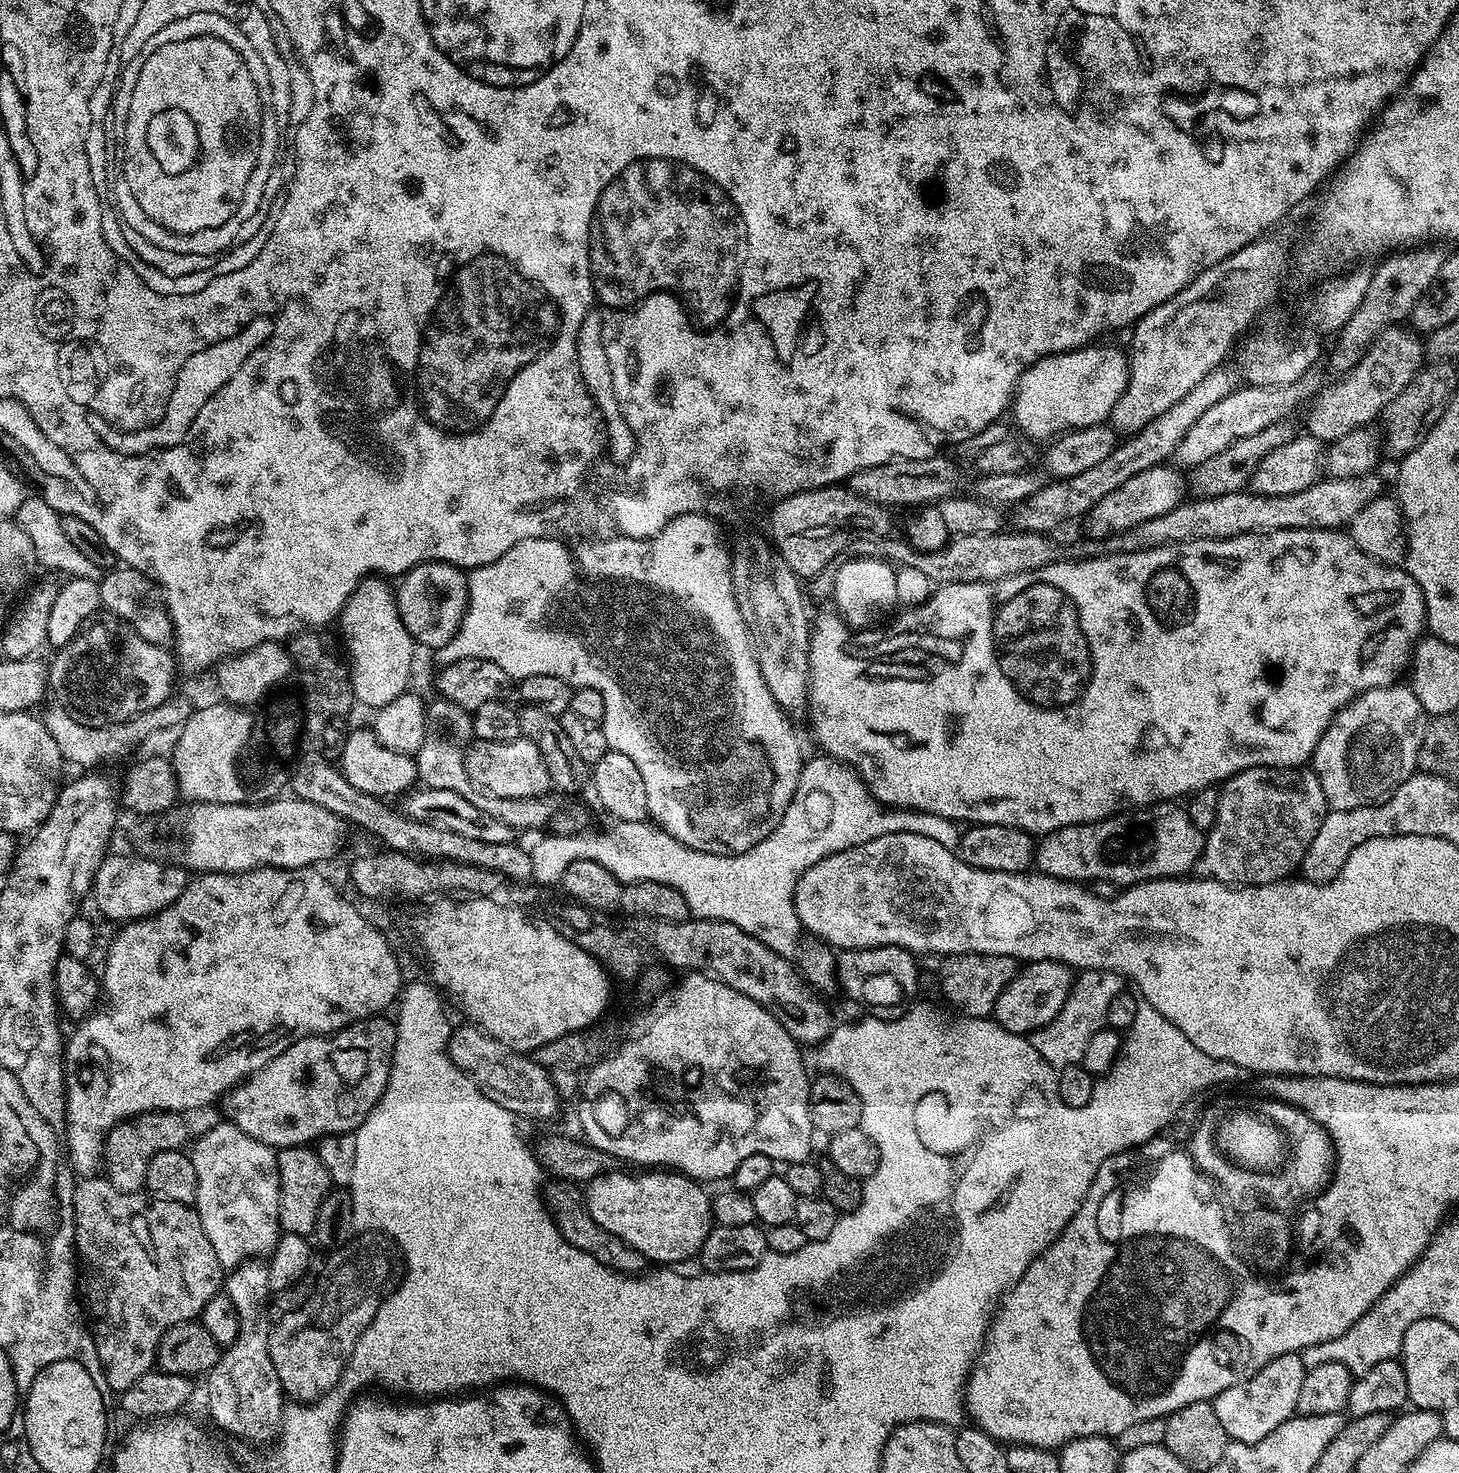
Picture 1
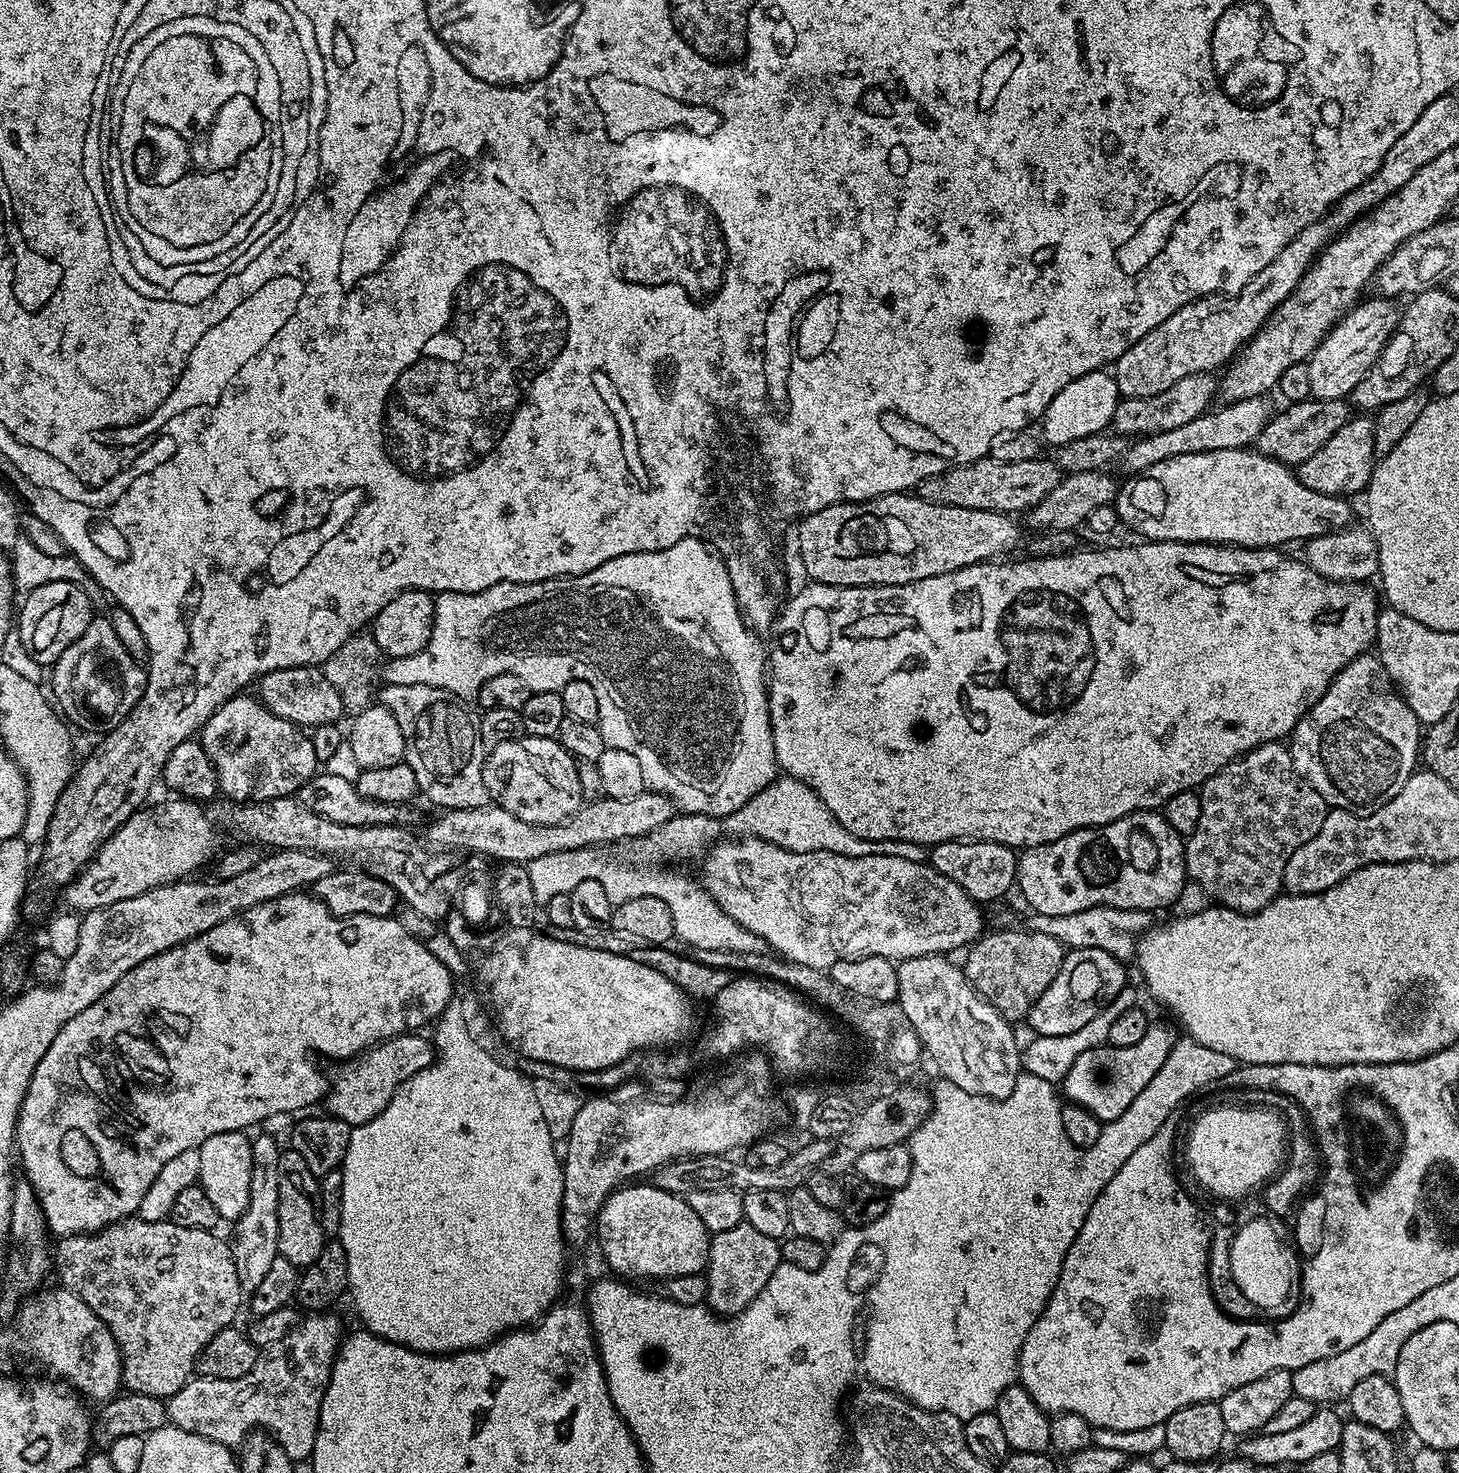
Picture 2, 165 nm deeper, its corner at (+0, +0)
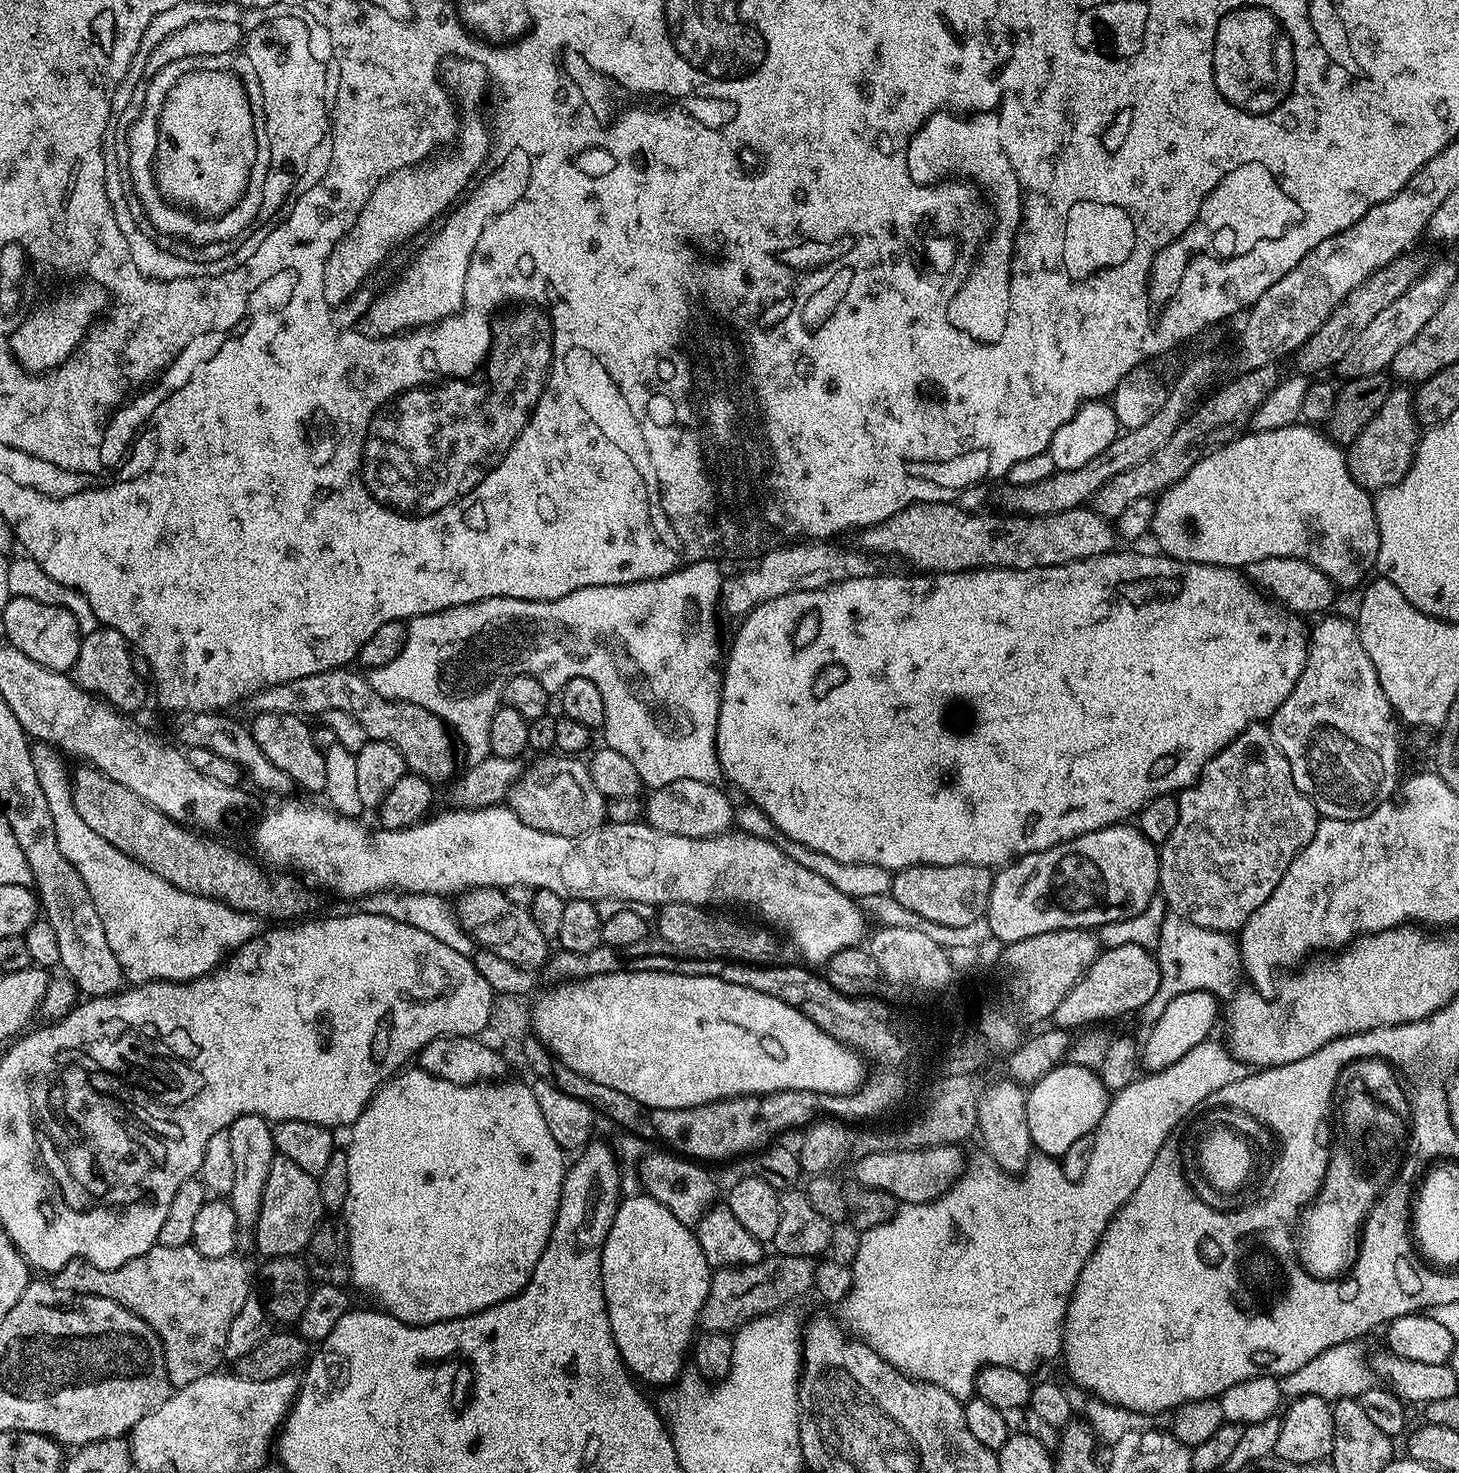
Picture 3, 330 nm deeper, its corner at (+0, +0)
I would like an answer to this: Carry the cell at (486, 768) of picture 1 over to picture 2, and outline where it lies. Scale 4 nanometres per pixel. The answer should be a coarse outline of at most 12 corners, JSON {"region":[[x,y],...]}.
{"region":[[523,735],[482,760],[496,808],[554,826],[585,803],[559,739]]}

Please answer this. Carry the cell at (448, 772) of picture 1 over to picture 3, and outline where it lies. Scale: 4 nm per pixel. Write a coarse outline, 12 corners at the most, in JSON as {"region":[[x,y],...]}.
{"region":[[335,668],[251,697],[256,712],[330,710],[387,740],[415,775],[456,768],[448,725],[422,706],[382,698]]}

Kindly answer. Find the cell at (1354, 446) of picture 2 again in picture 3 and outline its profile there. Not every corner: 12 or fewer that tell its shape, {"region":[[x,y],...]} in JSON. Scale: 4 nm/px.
{"region":[[1411,387],[1347,445],[1350,474],[1370,494],[1410,470],[1418,439]]}

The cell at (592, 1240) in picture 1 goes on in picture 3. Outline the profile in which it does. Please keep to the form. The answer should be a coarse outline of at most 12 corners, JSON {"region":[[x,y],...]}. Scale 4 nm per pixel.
{"region":[[807,1256],[716,1268],[704,1332],[735,1333],[813,1291]]}

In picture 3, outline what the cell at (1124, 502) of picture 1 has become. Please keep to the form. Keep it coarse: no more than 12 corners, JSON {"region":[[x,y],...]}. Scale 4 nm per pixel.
{"region":[[1307,422],[1252,430],[1160,493],[1187,564],[1271,556],[1341,589],[1376,567],[1373,497]]}

